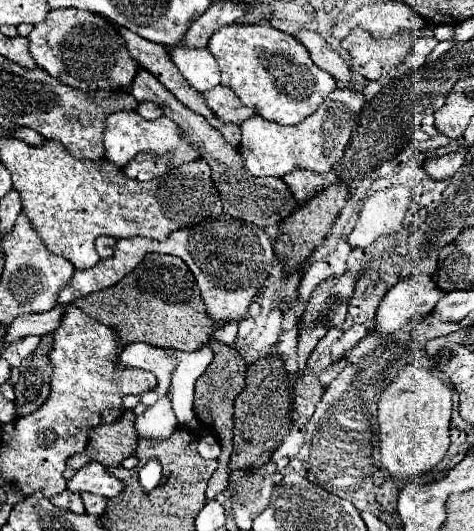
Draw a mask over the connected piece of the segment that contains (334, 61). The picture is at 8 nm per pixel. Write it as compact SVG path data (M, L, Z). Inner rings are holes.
M300 30L298 32L298 40L306 46L306 50L310 52L312 60L316 66L320 66L322 70L326 70L332 78L340 80L342 84L350 86L350 80L352 80L352 72L348 68L348 64L338 56L336 50L332 50L324 38L316 32L310 32L310 30Z

